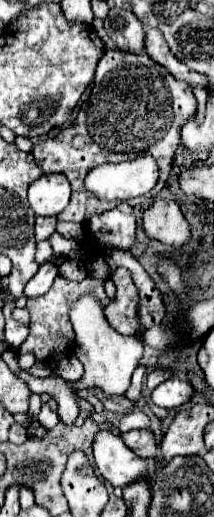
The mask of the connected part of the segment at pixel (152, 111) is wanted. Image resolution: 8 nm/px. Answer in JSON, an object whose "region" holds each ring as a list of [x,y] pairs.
{"region":[[[106,50],[98,62],[92,92],[80,106],[74,124],[32,148],[34,160],[46,174],[62,172],[72,187],[70,204],[56,216],[58,222],[87,222],[93,215],[117,205],[118,202],[98,200],[84,186],[86,172],[102,162],[134,160],[144,154],[154,156],[160,166],[160,178],[156,188],[144,196],[146,200],[154,198],[164,188],[172,170],[182,126],[194,116],[194,112],[196,98],[186,82],[170,76],[166,68],[150,60],[146,54],[140,56],[122,50]]]}

